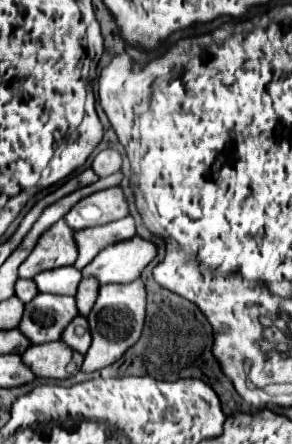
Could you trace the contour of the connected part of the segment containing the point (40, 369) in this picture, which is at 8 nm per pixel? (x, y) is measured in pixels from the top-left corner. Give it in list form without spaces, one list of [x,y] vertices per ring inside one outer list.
[[[52,341],[42,345],[30,345],[22,359],[36,377],[70,379],[80,371],[84,355],[64,345],[64,341]]]

